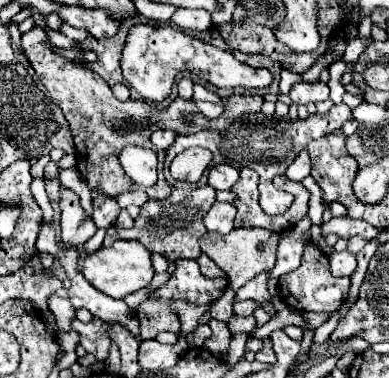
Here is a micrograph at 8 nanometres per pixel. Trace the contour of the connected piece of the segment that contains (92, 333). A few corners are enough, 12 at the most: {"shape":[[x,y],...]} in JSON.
{"shape":[[72,319],[80,345],[100,361],[112,341],[102,321]]}

